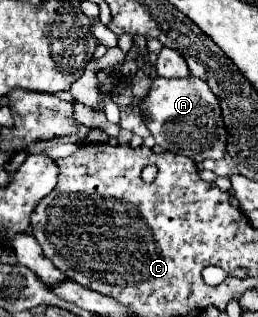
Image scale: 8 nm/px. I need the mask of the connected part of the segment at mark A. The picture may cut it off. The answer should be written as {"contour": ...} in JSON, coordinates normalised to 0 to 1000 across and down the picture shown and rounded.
{"contour":[[[756,240],[717,246],[601,246],[578,297],[539,328],[539,353],[570,366],[562,391],[616,461],[671,486],[709,486],[756,511],[802,498],[857,505],[872,473],[872,397],[857,379],[849,315],[810,290],[810,271]]]}

